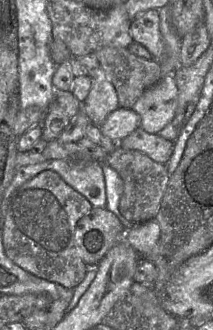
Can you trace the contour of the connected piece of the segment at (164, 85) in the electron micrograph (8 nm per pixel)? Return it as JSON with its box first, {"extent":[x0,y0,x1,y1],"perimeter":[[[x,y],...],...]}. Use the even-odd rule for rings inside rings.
{"extent":[131,73,178,134],"perimeter":[[[167,73],[147,89],[131,107],[140,116],[140,127],[157,134],[175,117],[178,87],[174,74]]]}

